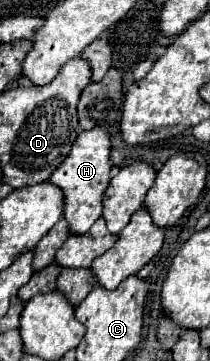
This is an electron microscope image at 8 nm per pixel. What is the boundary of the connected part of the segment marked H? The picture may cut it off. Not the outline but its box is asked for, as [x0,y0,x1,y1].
[50,126,112,234]

